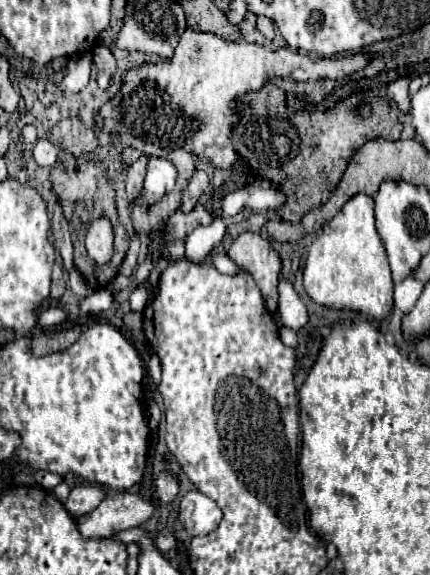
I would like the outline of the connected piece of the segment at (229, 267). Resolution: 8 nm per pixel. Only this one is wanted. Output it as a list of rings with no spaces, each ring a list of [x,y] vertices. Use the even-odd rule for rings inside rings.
[[[214,254],[212,256],[212,262],[214,262],[214,266],[216,266],[216,270],[218,272],[222,272],[222,274],[230,274],[230,276],[236,276],[238,272],[240,272],[240,268],[226,256],[226,254]]]

